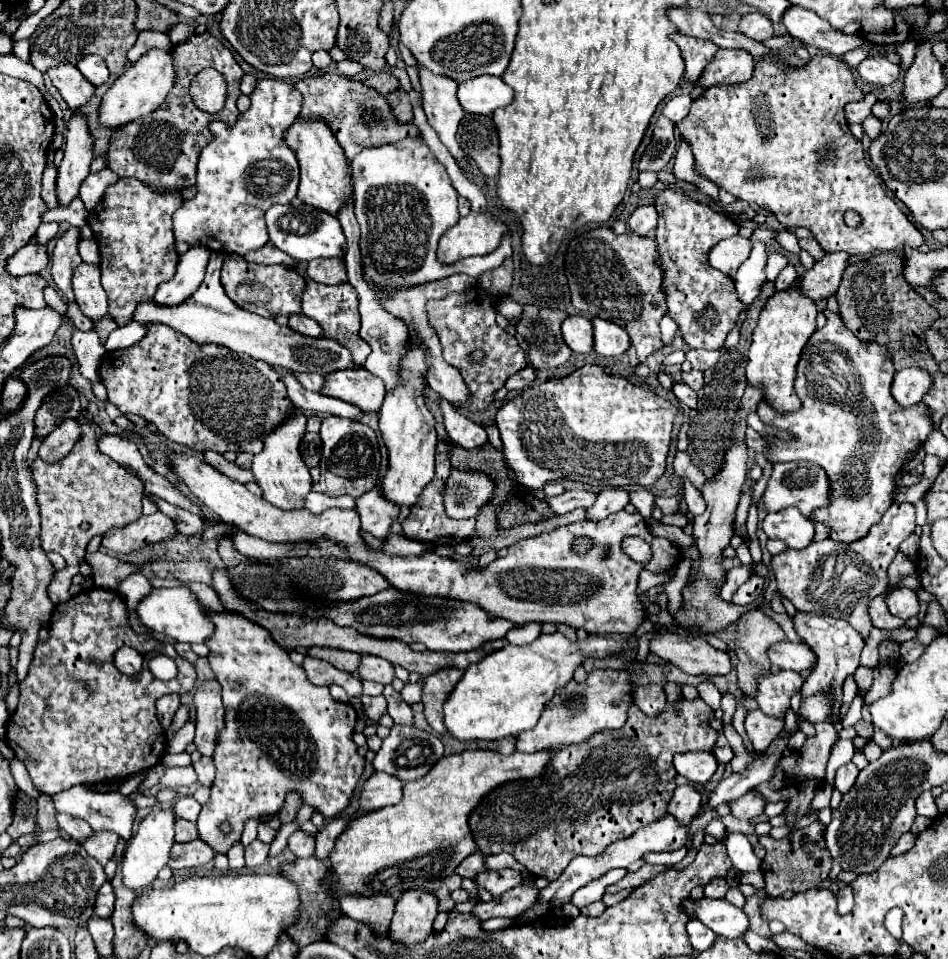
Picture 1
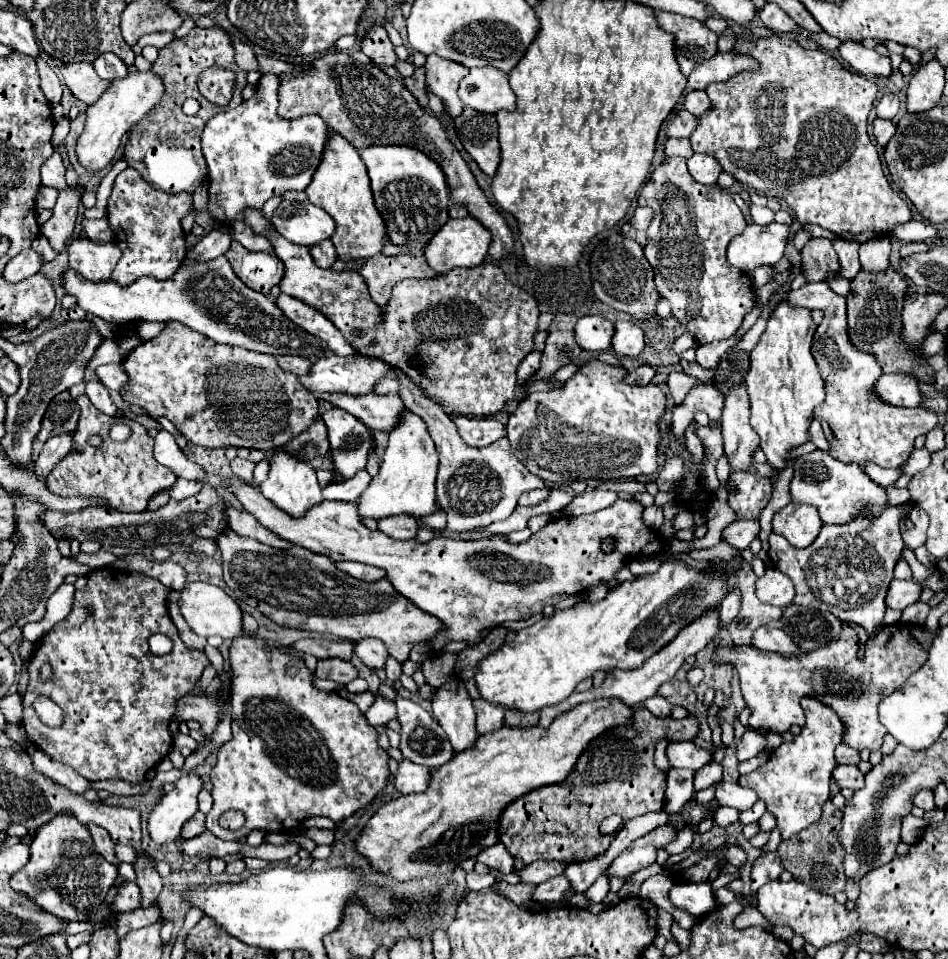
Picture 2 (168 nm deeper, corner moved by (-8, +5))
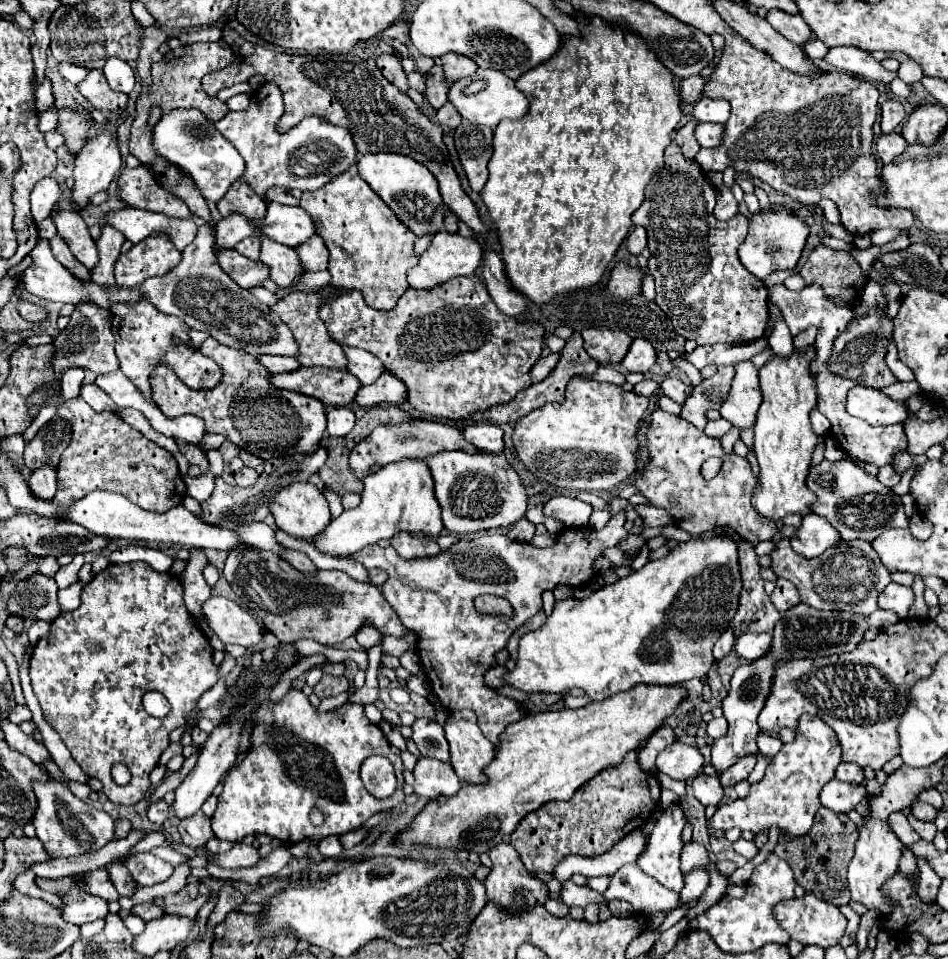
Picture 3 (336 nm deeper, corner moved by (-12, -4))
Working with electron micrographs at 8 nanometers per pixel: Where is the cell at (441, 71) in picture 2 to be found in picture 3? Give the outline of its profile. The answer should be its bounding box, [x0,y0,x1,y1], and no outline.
[442,53,478,85]

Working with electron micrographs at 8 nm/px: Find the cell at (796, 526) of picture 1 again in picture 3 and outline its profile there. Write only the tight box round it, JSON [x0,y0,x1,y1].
[790,513,840,559]

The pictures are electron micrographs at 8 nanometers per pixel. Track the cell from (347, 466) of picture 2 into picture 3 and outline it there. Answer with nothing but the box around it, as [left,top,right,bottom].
[328,407,354,437]

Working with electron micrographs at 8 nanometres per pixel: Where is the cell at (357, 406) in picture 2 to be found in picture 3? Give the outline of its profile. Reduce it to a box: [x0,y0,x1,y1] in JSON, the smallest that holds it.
[349,419,478,479]

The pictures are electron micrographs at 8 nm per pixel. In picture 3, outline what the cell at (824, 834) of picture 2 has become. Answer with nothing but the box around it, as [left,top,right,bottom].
[774,807,858,907]

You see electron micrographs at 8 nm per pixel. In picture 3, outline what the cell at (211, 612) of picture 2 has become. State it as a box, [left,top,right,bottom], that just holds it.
[202,597,262,647]

